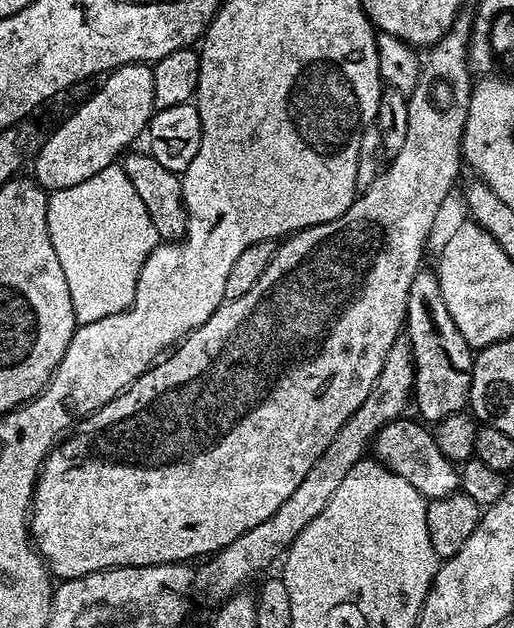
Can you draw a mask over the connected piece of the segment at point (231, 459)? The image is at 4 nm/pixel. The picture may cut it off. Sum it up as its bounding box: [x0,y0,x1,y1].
[28,16,474,579]

